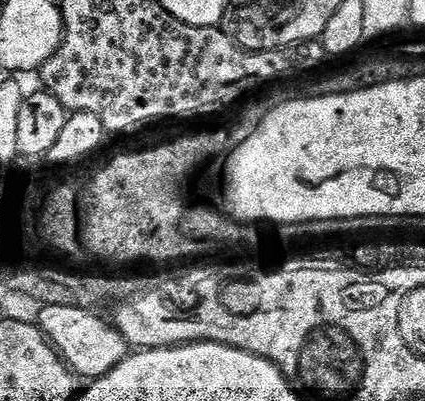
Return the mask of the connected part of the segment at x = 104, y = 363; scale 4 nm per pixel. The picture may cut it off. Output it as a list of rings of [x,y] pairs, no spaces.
[[[51,305],[44,307],[37,319],[50,345],[56,349],[65,364],[84,380],[92,381],[103,377],[115,365],[119,365],[130,354],[131,348],[108,318],[100,319],[96,310],[71,305]]]

